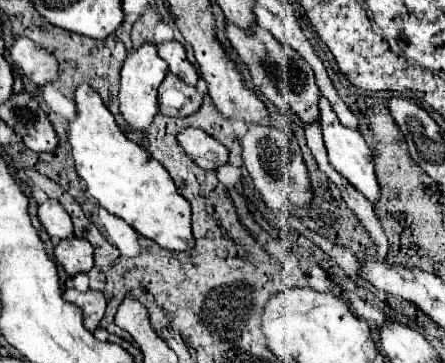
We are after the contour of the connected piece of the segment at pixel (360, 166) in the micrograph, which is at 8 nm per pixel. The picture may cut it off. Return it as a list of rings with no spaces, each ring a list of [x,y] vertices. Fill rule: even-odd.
[[[320,96],[320,124],[322,124],[322,134],[324,134],[324,144],[328,150],[328,158],[330,158],[330,166],[334,166],[356,190],[360,190],[372,204],[378,200],[380,194],[380,186],[378,180],[374,176],[374,162],[372,162],[372,152],[366,146],[362,134],[358,128],[346,128],[340,124],[338,116],[334,114],[334,110],[330,108],[330,102]]]

